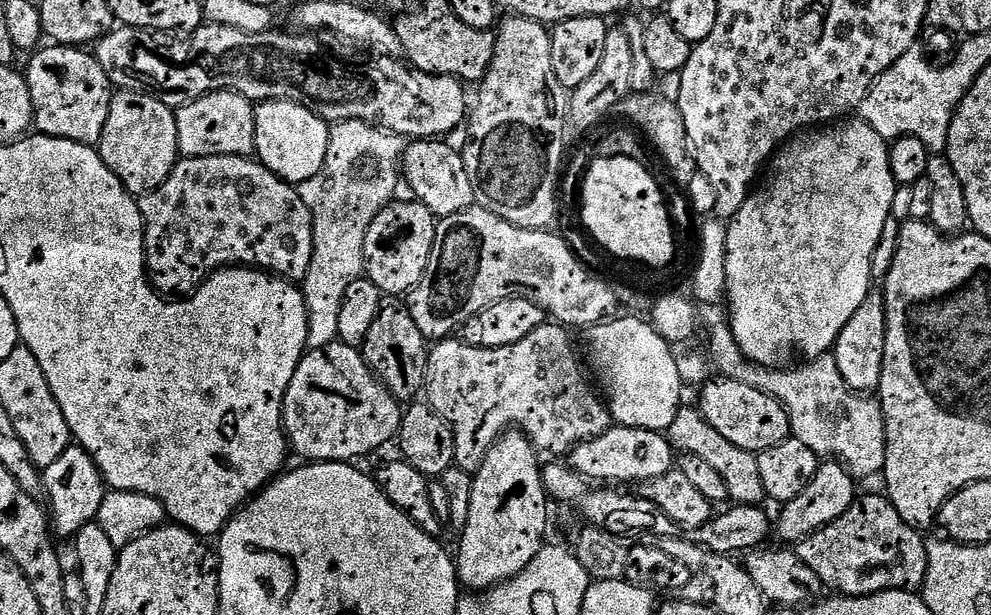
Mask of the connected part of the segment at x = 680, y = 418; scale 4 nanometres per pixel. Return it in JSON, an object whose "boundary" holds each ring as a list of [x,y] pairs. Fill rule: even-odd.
{"boundary":[[[681,407],[680,413],[668,427],[666,435],[677,453],[702,458],[702,462],[708,463],[711,468],[718,470],[718,474],[722,474],[728,490],[728,500],[733,505],[755,504],[760,506],[765,503],[762,470],[758,470],[757,453],[747,452],[734,446],[734,442],[728,442],[722,434],[718,434],[718,430],[714,430],[714,426],[710,426],[710,422],[706,422],[699,407]]]}

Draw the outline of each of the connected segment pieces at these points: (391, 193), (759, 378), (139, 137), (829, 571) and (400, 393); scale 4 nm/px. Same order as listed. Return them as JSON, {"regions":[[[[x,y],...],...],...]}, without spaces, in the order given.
{"regions":[[[[341,120],[329,131],[329,147],[323,170],[297,187],[311,211],[314,234],[311,266],[302,281],[308,306],[308,345],[311,349],[333,344],[339,339],[338,317],[346,290],[363,273],[365,234],[370,222],[397,199],[400,184],[402,188],[406,142],[402,136],[364,120]]],[[[706,304],[699,310],[701,318],[704,319],[704,328],[708,331],[708,348],[712,351],[711,363],[715,367],[717,364],[727,379],[754,386],[754,390],[762,390],[779,401],[791,419],[793,439],[814,450],[817,457],[835,458],[849,465],[868,464],[876,455],[879,457],[887,449],[888,437],[884,433],[883,408],[875,399],[855,392],[844,381],[835,359],[813,359],[807,363],[808,366],[798,369],[797,372],[756,364],[740,351],[734,338],[729,313],[722,310],[720,304]]],[[[123,90],[113,95],[98,151],[108,169],[115,172],[129,192],[147,194],[170,178],[180,156],[177,119],[177,113],[156,96]]],[[[861,495],[852,508],[842,514],[842,518],[800,541],[799,561],[813,577],[821,580],[825,589],[833,588],[833,593],[842,596],[873,596],[879,592],[916,590],[923,585],[928,573],[928,544],[920,536],[923,535],[908,525],[902,514],[898,514],[887,495]]],[[[388,302],[381,307],[370,334],[364,339],[362,351],[369,368],[396,395],[396,399],[412,402],[426,388],[430,344],[422,330],[418,330],[418,322],[414,322],[407,307],[395,308],[392,304],[395,303]]]]}

